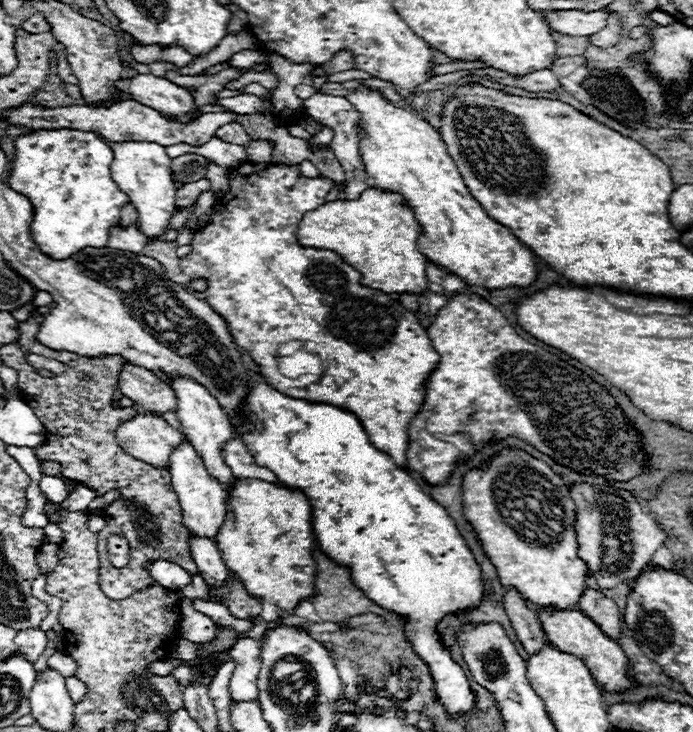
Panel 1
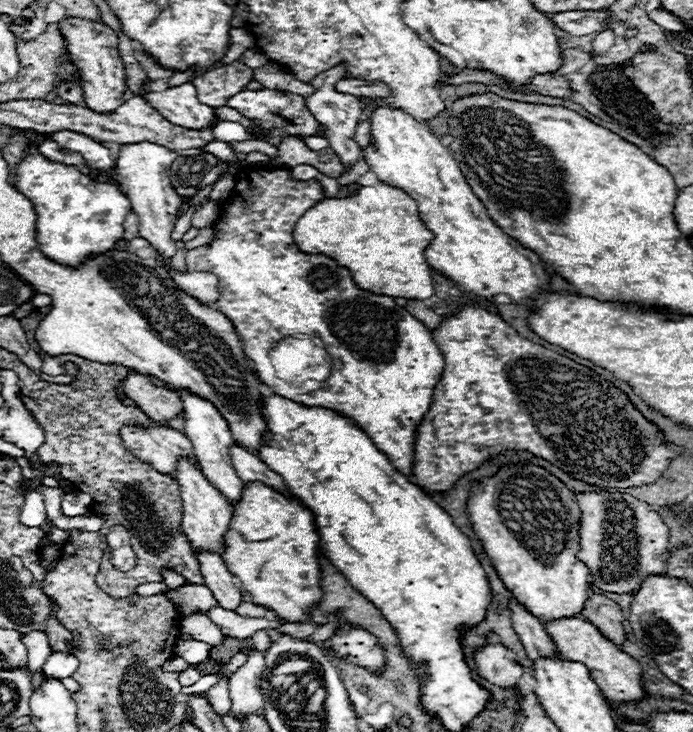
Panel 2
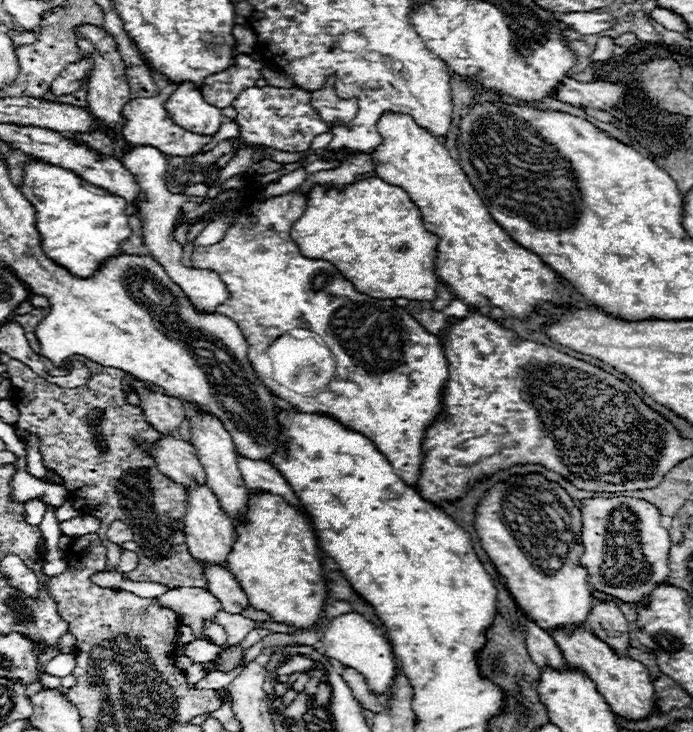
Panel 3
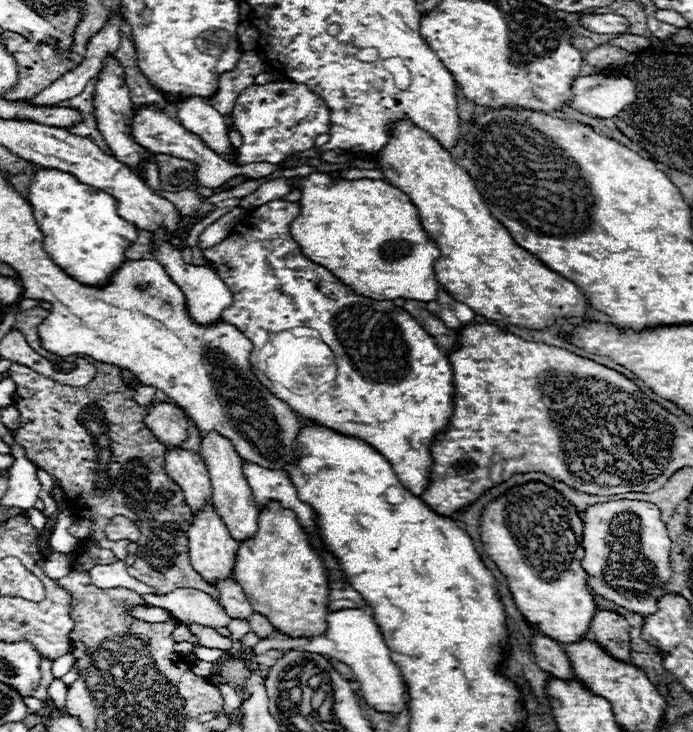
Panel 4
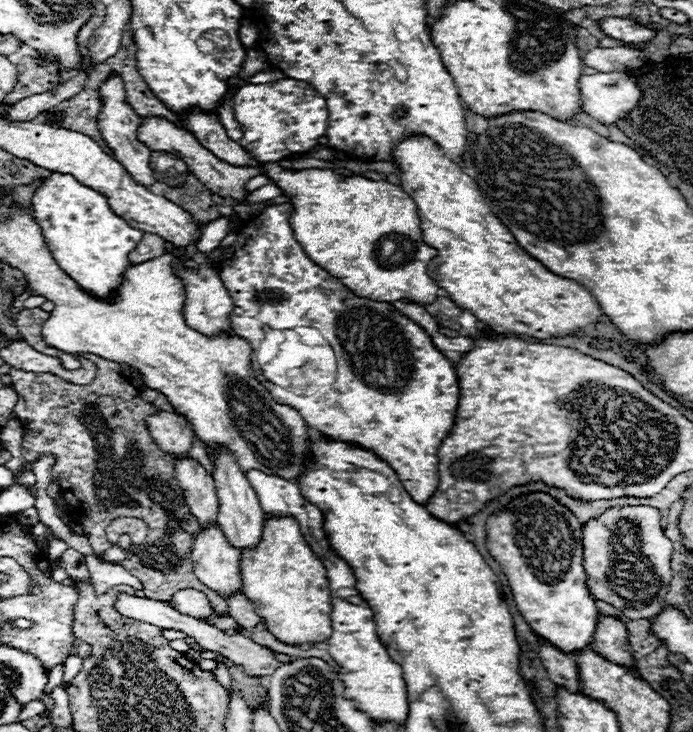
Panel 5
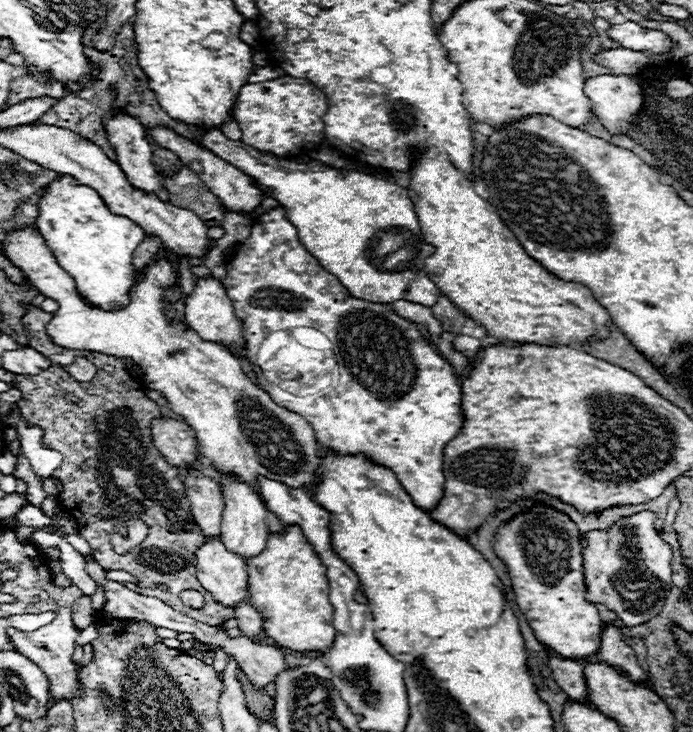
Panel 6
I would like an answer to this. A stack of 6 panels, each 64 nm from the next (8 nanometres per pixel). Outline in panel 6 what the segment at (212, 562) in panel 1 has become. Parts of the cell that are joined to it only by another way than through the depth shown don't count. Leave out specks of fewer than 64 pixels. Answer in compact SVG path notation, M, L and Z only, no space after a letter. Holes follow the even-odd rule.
M240 604L234 610L234 618L238 620L238 628L242 630L242 634L250 636L250 640L256 642L256 636L264 630L262 628L262 616L258 614L258 610L252 608L250 604Z

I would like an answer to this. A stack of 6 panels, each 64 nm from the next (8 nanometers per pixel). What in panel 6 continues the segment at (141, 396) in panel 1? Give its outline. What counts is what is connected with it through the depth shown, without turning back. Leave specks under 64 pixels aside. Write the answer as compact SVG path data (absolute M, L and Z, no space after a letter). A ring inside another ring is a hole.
M160 418L152 424L154 446L174 464L178 470L190 470L196 466L198 442L194 430L182 420Z

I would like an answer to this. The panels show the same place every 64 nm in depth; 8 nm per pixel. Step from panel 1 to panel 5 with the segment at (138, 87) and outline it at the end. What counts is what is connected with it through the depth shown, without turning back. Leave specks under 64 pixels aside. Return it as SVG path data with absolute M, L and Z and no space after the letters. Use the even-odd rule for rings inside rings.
M196 110L184 118L184 124L198 142L220 160L232 166L262 166L264 176L274 182L284 196L290 196L294 208L290 224L304 252L318 266L342 280L342 284L346 284L356 296L374 302L412 300L418 304L432 304L438 298L440 288L426 272L428 262L438 252L424 244L416 204L400 186L356 174L342 176L320 168L288 170L282 168L280 162L254 160L250 152L226 136L224 126L214 114Z

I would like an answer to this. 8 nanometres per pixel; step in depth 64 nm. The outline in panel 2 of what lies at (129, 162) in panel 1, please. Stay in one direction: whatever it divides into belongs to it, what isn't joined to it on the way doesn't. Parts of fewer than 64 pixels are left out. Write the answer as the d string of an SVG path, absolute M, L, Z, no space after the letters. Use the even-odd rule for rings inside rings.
M140 142L140 144L124 144L120 148L118 160L116 160L116 170L122 182L122 192L130 196L132 202L132 212L140 220L140 236L150 242L150 246L168 262L176 254L176 242L170 238L170 232L180 216L180 206L184 204L182 196L176 194L176 190L170 186L168 180L168 168L172 160L178 154L150 144L150 142Z

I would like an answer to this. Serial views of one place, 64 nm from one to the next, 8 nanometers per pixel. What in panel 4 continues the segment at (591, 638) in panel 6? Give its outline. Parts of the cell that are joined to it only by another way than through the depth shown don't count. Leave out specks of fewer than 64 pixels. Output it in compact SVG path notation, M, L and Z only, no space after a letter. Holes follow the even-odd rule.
M542 482L512 488L486 506L480 538L486 554L506 576L518 610L534 628L554 636L560 644L572 644L588 636L598 608L580 566L584 556L582 520L562 494Z

